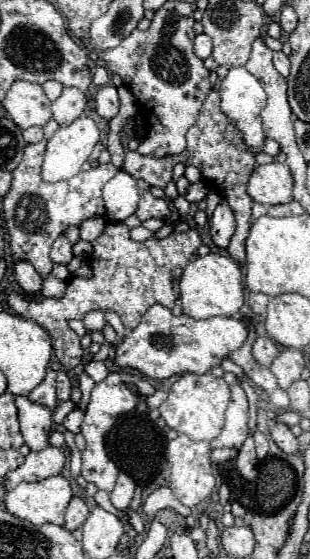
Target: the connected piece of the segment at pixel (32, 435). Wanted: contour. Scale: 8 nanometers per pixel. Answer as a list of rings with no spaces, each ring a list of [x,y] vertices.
[[[24,396],[16,398],[18,406],[18,420],[20,420],[20,432],[24,436],[24,442],[32,452],[42,450],[48,444],[48,436],[52,432],[52,412],[42,406],[34,404]]]

